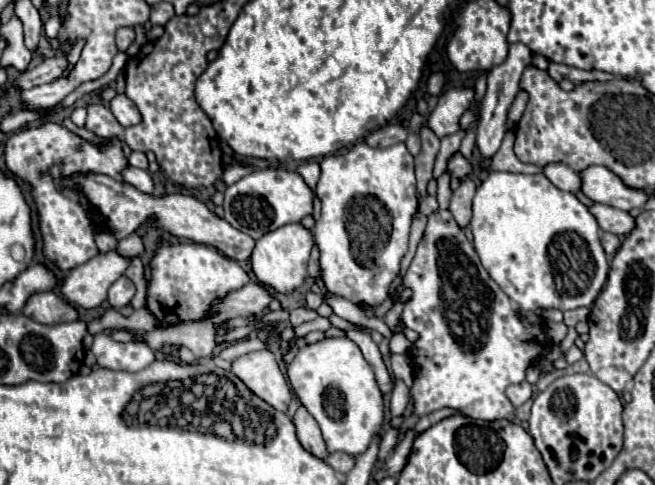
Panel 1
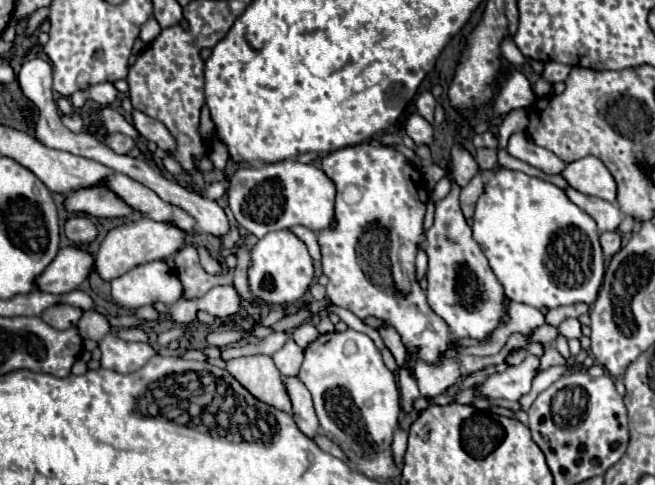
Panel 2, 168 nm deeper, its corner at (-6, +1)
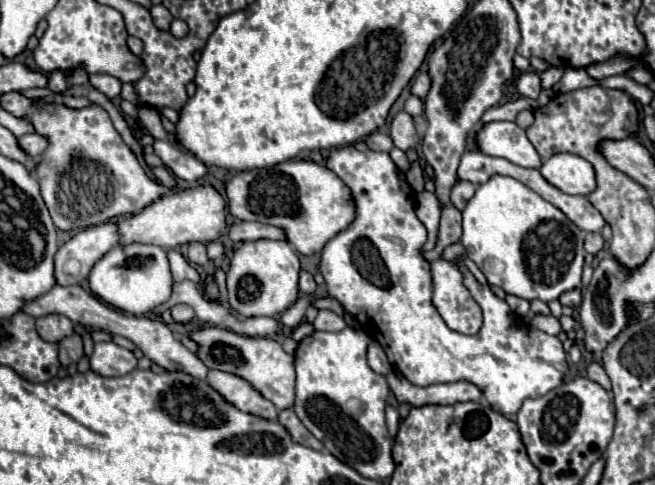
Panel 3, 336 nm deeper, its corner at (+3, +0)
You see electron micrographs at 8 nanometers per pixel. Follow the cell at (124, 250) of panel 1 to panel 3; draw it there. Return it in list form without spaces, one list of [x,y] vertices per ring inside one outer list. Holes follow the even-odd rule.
[[[132,243],[128,247],[114,247],[94,265],[88,281],[96,297],[130,315],[148,315],[154,307],[168,301],[172,293],[168,257],[166,251],[156,245]]]

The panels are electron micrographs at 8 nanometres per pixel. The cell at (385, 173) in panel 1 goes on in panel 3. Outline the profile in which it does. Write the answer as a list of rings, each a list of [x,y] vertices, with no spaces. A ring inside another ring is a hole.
[[[348,145],[348,147],[340,147],[340,149],[332,149],[330,151],[330,155],[328,155],[328,159],[326,159],[326,167],[330,169],[330,171],[334,171],[340,179],[342,179],[342,183],[350,189],[350,193],[352,193],[352,203],[354,203],[354,211],[356,211],[356,217],[354,217],[354,221],[344,229],[344,231],[340,231],[334,239],[330,239],[326,245],[324,245],[324,249],[322,249],[322,257],[320,257],[320,273],[322,273],[322,277],[324,277],[324,281],[326,281],[326,287],[328,287],[328,297],[332,297],[332,299],[336,299],[342,307],[344,307],[344,311],[346,313],[350,313],[350,315],[354,315],[360,323],[362,323],[362,327],[364,327],[364,331],[372,337],[372,339],[376,339],[382,347],[384,347],[384,351],[386,351],[386,355],[388,355],[388,361],[390,361],[390,365],[398,371],[398,373],[402,373],[412,385],[418,385],[418,387],[426,387],[426,385],[436,385],[436,383],[452,383],[452,381],[470,381],[470,383],[474,383],[474,385],[478,385],[480,389],[482,389],[482,397],[496,409],[496,411],[500,411],[504,417],[514,417],[516,415],[516,411],[522,407],[522,403],[524,403],[524,399],[528,399],[528,397],[540,397],[540,395],[546,395],[548,391],[552,391],[552,389],[556,389],[560,383],[562,383],[562,377],[564,377],[564,373],[568,371],[568,363],[566,363],[566,353],[564,353],[564,347],[562,347],[562,343],[558,341],[558,337],[552,337],[552,335],[546,335],[544,331],[538,331],[538,329],[534,329],[534,327],[528,327],[528,325],[522,325],[522,323],[518,323],[516,325],[516,321],[514,321],[514,315],[512,315],[512,311],[510,311],[510,307],[508,307],[508,303],[506,301],[502,301],[502,299],[498,299],[490,289],[488,289],[488,285],[480,285],[472,275],[470,275],[470,271],[462,265],[462,261],[460,261],[460,255],[464,253],[464,249],[462,249],[462,245],[460,243],[454,243],[454,245],[448,245],[446,249],[444,249],[444,257],[446,259],[454,259],[454,261],[458,261],[460,263],[460,267],[462,267],[462,271],[464,271],[464,285],[468,287],[468,291],[472,293],[472,297],[474,297],[474,301],[480,305],[480,309],[482,309],[482,313],[484,313],[484,325],[482,325],[482,329],[478,331],[478,335],[462,335],[462,333],[456,333],[456,331],[452,331],[452,329],[448,329],[446,327],[446,323],[442,321],[442,317],[438,315],[438,311],[434,309],[434,305],[432,305],[432,279],[430,279],[430,265],[424,261],[424,257],[422,257],[422,245],[426,243],[426,227],[420,223],[420,219],[416,217],[416,213],[414,213],[414,191],[412,191],[412,187],[410,187],[410,183],[406,181],[406,177],[398,171],[398,167],[394,165],[394,161],[390,159],[390,155],[388,153],[378,153],[378,151],[372,151],[372,149],[366,149],[366,151],[358,151],[354,145]]]

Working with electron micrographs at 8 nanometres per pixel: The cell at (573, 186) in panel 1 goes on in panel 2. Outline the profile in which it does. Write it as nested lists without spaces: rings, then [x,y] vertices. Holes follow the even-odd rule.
[[[513,132],[509,136],[509,142],[507,142],[507,152],[517,158],[517,160],[523,160],[539,170],[543,170],[545,174],[561,174],[561,170],[565,168],[565,162],[559,160],[553,152],[533,144],[531,138],[525,136],[525,132]]]

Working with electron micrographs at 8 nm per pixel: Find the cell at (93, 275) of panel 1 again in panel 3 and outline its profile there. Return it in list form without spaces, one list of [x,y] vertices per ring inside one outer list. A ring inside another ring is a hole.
[[[210,185],[184,189],[180,193],[170,193],[150,203],[138,215],[130,215],[118,221],[118,235],[120,235],[118,245],[126,247],[132,243],[146,243],[146,245],[158,245],[162,249],[176,249],[178,245],[192,241],[210,243],[226,231],[224,213],[226,213],[224,197]]]

